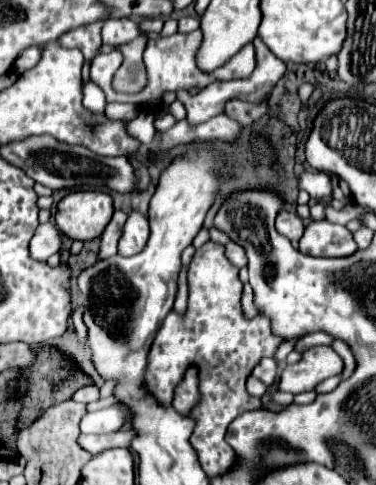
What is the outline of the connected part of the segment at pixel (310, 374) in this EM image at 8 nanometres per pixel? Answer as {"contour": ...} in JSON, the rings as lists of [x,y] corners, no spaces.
{"contour":[[[316,346],[306,350],[302,354],[302,361],[288,365],[278,381],[278,391],[288,393],[302,393],[312,391],[320,381],[326,377],[338,375],[342,371],[344,363],[338,353],[332,351],[330,346]]]}

